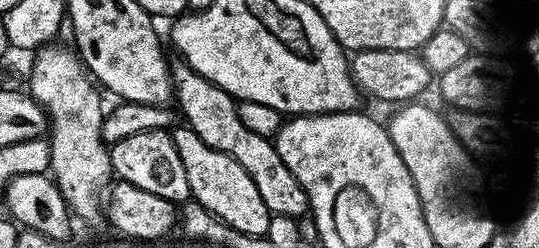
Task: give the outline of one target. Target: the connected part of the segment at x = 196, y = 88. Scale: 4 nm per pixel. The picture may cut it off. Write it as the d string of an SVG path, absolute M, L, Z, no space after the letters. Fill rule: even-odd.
M175 62L172 66L173 97L176 102L178 100L177 109L180 114L182 109L182 114L186 117L185 125L200 136L204 144L217 152L226 153L248 172L271 214L301 219L309 211L310 201L300 180L296 180L296 176L288 172L288 164L280 160L280 152L274 147L273 141L264 136L256 136L256 132L248 132L248 128L240 124L238 102L231 94L224 92L224 88L197 74L187 62Z

